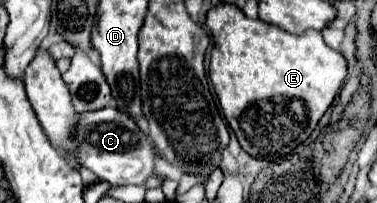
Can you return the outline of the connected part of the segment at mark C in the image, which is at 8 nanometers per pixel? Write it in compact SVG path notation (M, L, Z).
M107 106L99 112L83 114L77 128L77 140L79 140L79 160L83 168L89 168L97 178L107 180L111 186L123 184L145 186L145 182L155 174L155 158L159 156L155 144L119 108Z

